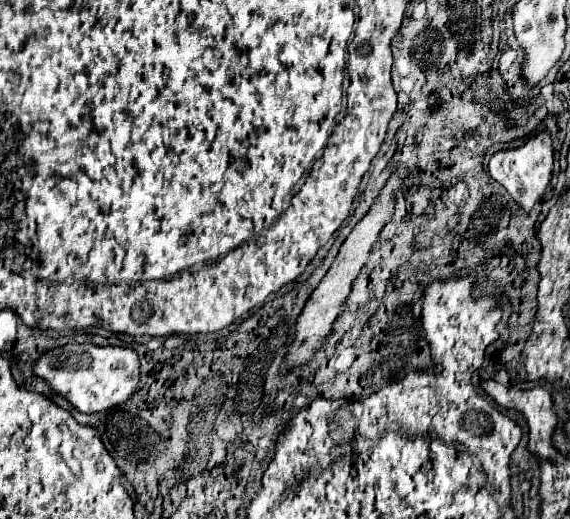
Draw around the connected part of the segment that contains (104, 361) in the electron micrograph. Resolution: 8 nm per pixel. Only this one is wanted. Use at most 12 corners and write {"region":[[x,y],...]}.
{"region":[[65,344],[35,374],[79,412],[127,404],[133,348]]}

